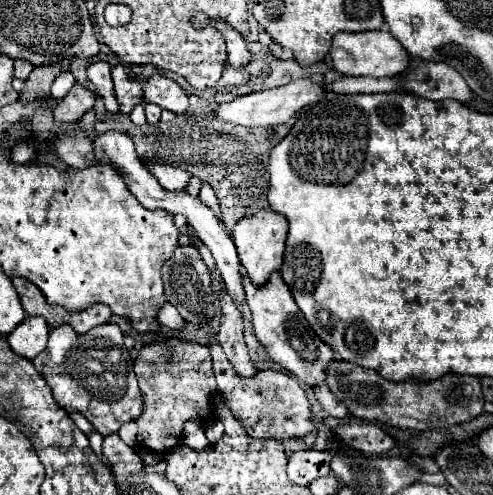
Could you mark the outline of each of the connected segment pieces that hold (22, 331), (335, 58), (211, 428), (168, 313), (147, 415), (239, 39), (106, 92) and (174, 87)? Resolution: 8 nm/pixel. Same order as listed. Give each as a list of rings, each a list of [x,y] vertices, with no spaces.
[[[27,316],[23,324],[7,336],[7,342],[15,354],[33,360],[47,346],[47,334],[49,326],[41,316]]]
[[[371,30],[371,32],[341,32],[333,36],[329,62],[335,72],[341,76],[373,76],[373,78],[391,78],[401,74],[409,64],[409,52],[387,32],[387,30]]]
[[[213,420],[207,428],[205,428],[205,434],[207,434],[207,440],[211,444],[215,444],[221,436],[223,436],[223,424],[219,420]]]
[[[169,302],[157,312],[157,320],[169,328],[183,328],[183,324],[185,324],[183,318],[177,314],[177,310]]]
[[[159,336],[139,350],[133,370],[143,394],[143,412],[137,418],[139,446],[165,456],[165,452],[179,444],[187,422],[201,426],[213,418],[211,396],[215,392],[215,376],[207,346],[175,336]]]
[[[211,20],[211,26],[219,28],[225,36],[227,42],[227,60],[231,66],[243,66],[249,60],[249,50],[245,46],[243,36],[239,36],[239,32],[235,32],[235,28],[231,28],[231,24],[223,24],[223,20]]]
[[[97,60],[93,64],[89,64],[87,68],[87,78],[95,84],[95,92],[103,96],[105,100],[105,108],[113,114],[119,112],[115,94],[113,94],[113,82],[111,82],[111,66],[105,60]]]
[[[153,72],[147,78],[147,84],[143,88],[143,102],[159,104],[161,108],[167,108],[175,114],[185,114],[189,108],[185,90],[177,82],[173,82],[171,78],[165,78],[159,72]]]

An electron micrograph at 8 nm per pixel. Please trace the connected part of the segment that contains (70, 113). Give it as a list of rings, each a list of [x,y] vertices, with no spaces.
[[[75,84],[59,102],[59,106],[55,108],[55,120],[59,124],[67,124],[67,122],[75,122],[79,120],[89,108],[95,106],[95,94],[87,88],[83,88],[81,84]]]

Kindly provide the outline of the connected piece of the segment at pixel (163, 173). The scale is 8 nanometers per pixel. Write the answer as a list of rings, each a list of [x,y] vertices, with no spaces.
[[[147,160],[145,166],[157,178],[157,182],[167,190],[183,190],[189,184],[191,174],[179,166],[169,166],[157,160]]]

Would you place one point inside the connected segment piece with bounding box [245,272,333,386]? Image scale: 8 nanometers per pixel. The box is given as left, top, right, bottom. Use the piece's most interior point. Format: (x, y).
(279, 326)

